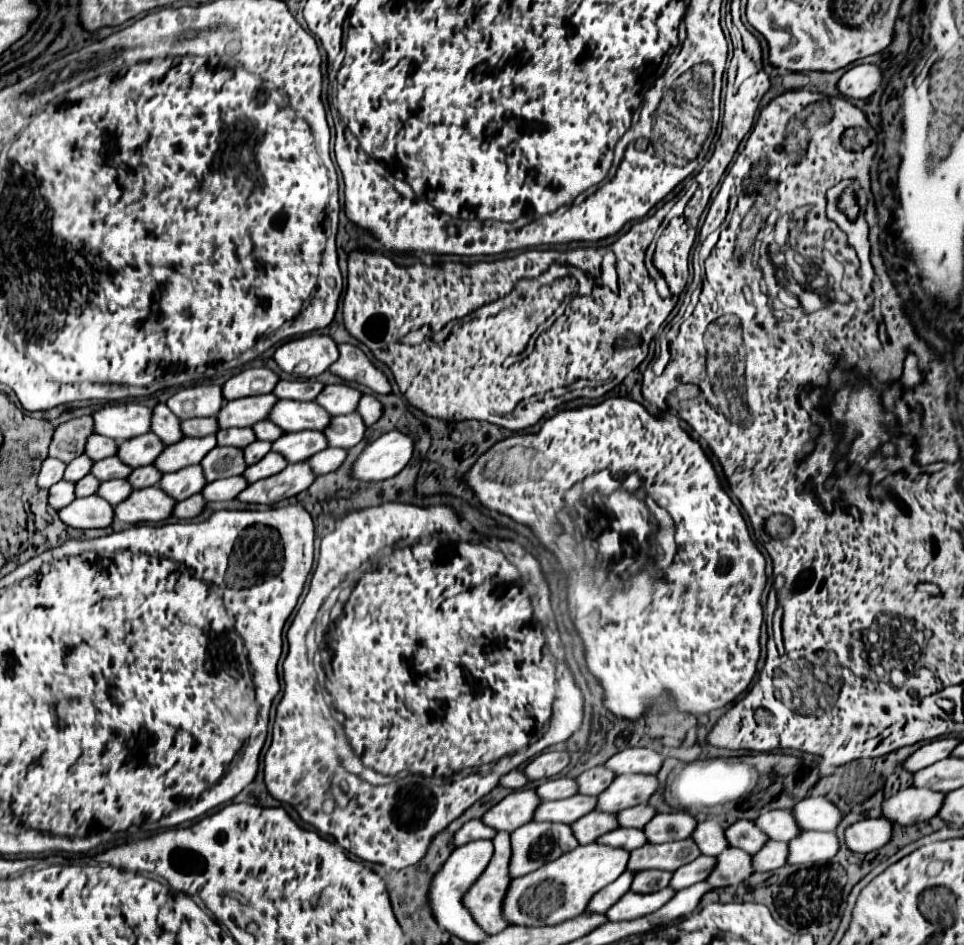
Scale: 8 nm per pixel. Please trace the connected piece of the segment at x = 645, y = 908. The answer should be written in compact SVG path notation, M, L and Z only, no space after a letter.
M664 888L664 890L652 892L652 894L628 892L608 910L606 916L608 916L608 920L614 920L614 922L642 918L644 914L652 914L654 910L664 906L664 902L668 902L672 898L672 894L676 894L676 890L672 890L672 888Z

